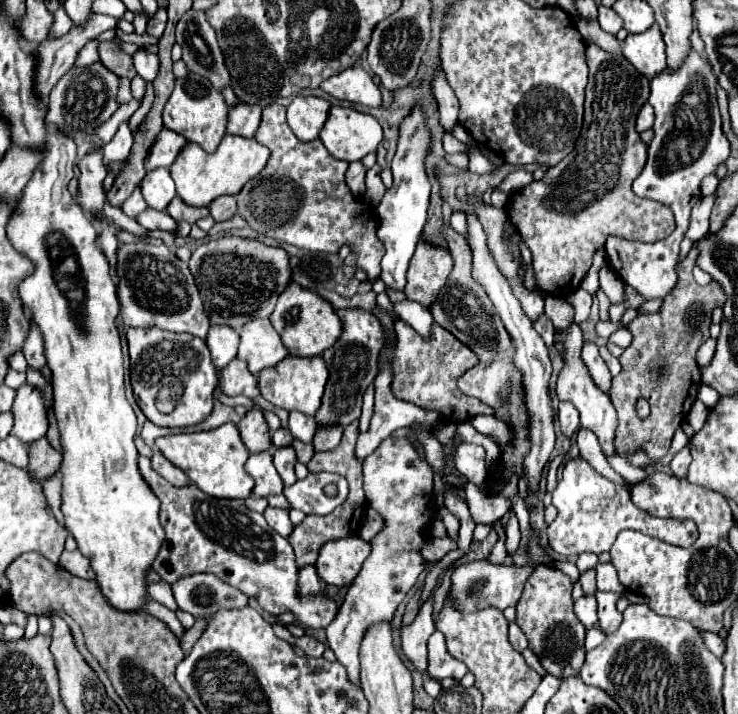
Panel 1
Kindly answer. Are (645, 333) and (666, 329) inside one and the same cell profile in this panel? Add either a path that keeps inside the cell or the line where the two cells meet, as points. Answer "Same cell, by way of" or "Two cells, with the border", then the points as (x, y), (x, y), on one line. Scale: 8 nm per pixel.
Same cell, by way of (655, 332)

